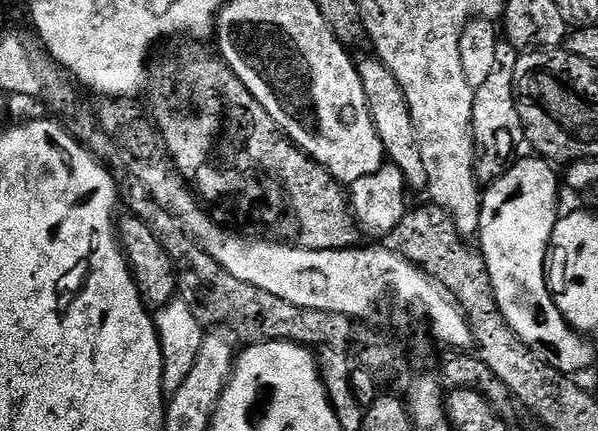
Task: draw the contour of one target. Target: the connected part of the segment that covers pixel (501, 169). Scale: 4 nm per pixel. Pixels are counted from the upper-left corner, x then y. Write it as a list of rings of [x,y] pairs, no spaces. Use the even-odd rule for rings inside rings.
[[[511,44],[497,46],[497,62],[484,85],[475,89],[473,124],[475,126],[475,175],[480,185],[490,186],[506,174],[516,155],[515,143],[524,139],[523,123],[515,105],[515,71],[521,52]]]

